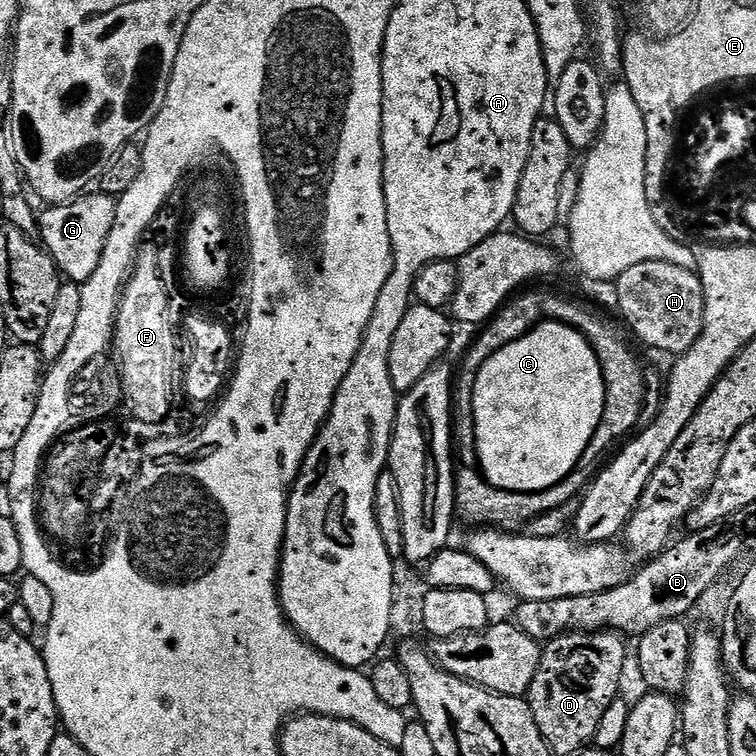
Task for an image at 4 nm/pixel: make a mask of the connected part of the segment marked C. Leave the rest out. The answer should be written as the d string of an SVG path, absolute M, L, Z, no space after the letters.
M549 320L539 324L534 331L526 333L518 342L510 342L510 346L502 346L498 354L494 354L478 370L478 378L474 382L474 434L476 435L476 459L480 475L492 486L502 491L540 492L556 484L560 484L568 475L576 471L576 463L582 458L590 438L594 438L594 430L598 430L598 422L602 422L604 409L604 379L602 366L590 346L590 342L576 328L569 324L559 324L557 320Z

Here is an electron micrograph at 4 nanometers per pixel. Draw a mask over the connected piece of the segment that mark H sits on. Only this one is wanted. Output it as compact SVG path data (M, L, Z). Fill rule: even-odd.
M642 262L614 282L618 306L633 332L648 346L670 356L684 355L704 330L705 292L700 277L668 262Z

